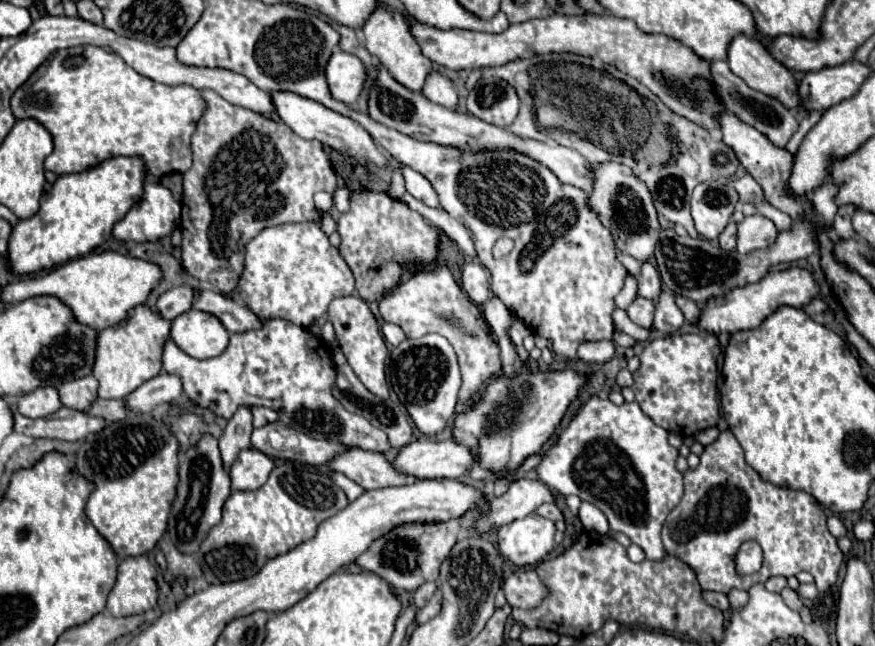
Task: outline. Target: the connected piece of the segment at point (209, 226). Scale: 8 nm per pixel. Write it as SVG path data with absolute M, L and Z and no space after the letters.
M203 89L205 111L197 121L197 129L191 137L193 167L183 173L183 213L181 213L181 261L189 275L197 281L213 285L213 289L225 297L239 297L239 277L243 271L245 247L267 227L283 223L319 221L319 213L313 203L317 191L333 193L337 189L337 175L329 157L323 151L323 143L305 141L297 137L281 121L263 117L245 107L231 105L211 89Z

